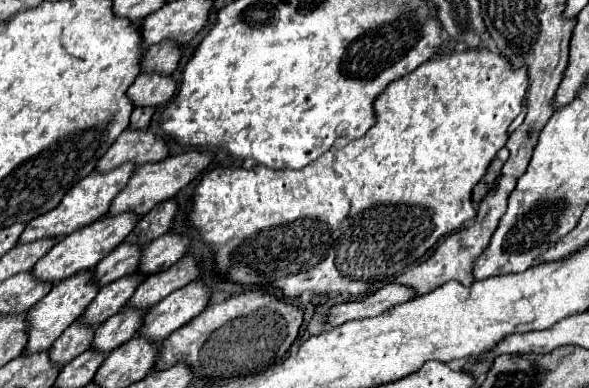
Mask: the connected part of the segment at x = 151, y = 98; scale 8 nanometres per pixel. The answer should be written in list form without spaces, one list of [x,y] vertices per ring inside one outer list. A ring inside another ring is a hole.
[[[144,72],[130,86],[128,96],[134,106],[162,106],[176,92],[176,80],[172,76],[160,76],[158,72]]]

